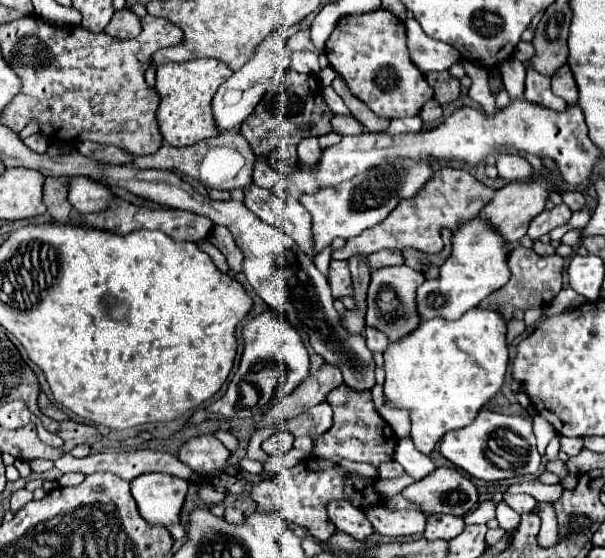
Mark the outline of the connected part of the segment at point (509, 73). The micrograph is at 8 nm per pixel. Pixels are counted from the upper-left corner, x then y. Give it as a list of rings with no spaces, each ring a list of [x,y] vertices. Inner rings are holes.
[[[508,58],[508,60],[502,60],[498,68],[500,68],[502,82],[504,82],[510,98],[522,98],[524,96],[526,64],[522,64],[518,58]]]

